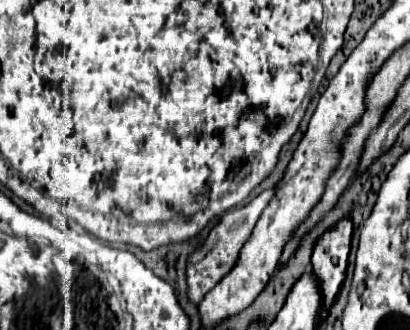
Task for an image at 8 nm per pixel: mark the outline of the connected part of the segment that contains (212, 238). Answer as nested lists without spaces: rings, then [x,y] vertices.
[[[275,187],[265,189],[247,205],[223,213],[219,223],[207,235],[201,249],[191,255],[187,263],[187,283],[189,283],[189,299],[193,303],[199,303],[231,271],[231,265],[235,265],[235,257],[239,257],[239,249],[247,243],[247,237],[251,237],[251,229],[255,227],[255,221],[259,221],[263,209],[267,209],[267,201],[271,201],[271,197],[275,197]]]

